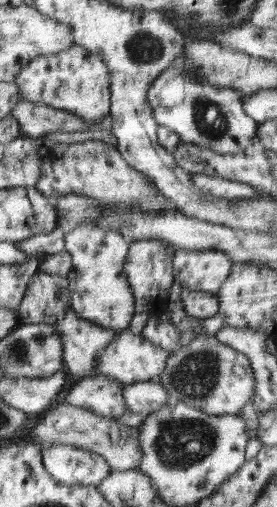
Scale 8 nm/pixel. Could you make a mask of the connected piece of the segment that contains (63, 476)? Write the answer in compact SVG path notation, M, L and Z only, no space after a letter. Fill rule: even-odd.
M56 443L42 449L42 460L50 476L60 484L99 484L112 468L107 460L89 450Z

